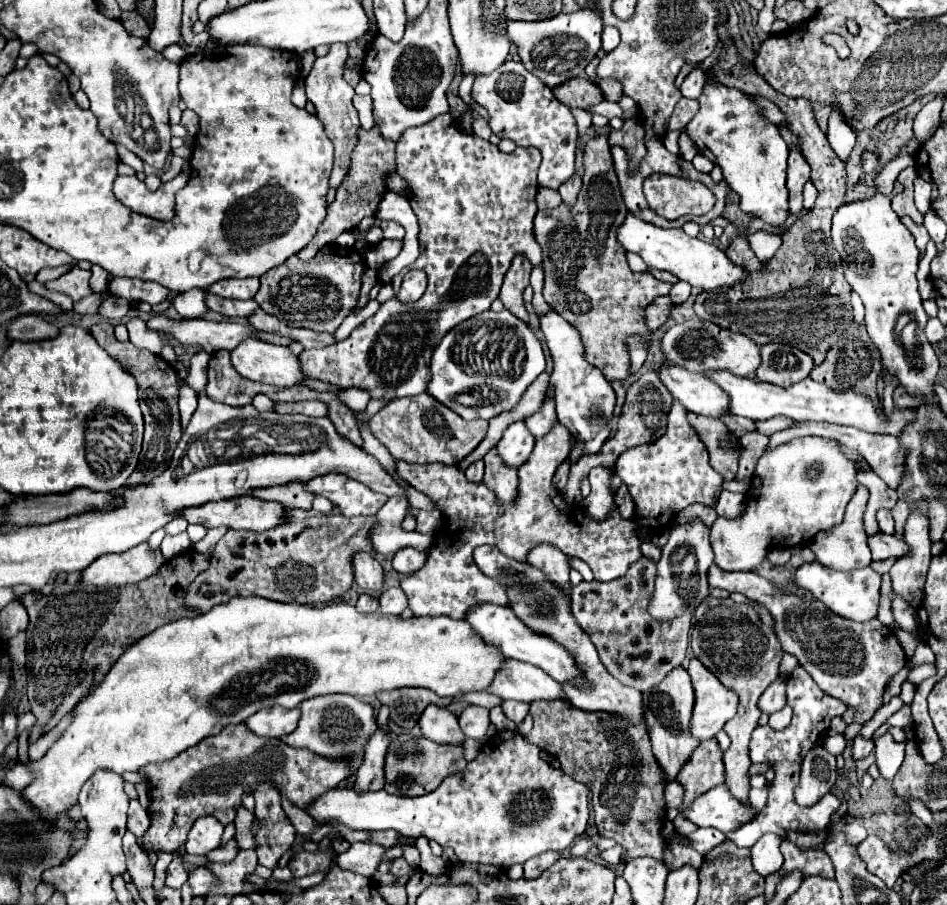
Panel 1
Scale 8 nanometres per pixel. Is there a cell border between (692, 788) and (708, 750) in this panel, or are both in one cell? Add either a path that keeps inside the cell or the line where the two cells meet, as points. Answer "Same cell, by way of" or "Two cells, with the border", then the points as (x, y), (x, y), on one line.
Same cell, by way of (698, 769)

